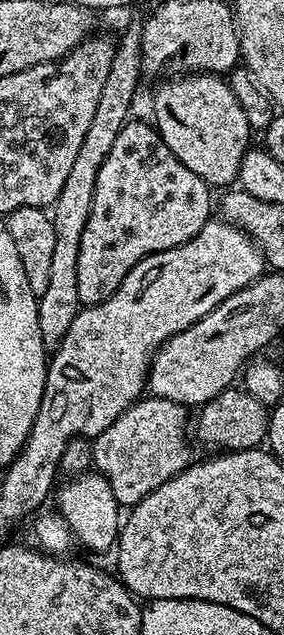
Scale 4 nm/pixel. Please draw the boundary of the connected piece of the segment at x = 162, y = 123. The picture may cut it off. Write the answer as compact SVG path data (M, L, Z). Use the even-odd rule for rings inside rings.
M190 72L165 81L169 82L163 83L153 98L152 121L157 133L178 160L187 164L209 187L232 187L241 173L243 156L251 146L247 116L243 116L235 92L231 92L224 77L215 74Z

